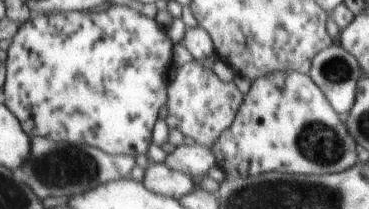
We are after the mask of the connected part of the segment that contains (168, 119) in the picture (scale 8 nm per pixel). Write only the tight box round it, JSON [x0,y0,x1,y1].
[165,59,242,148]

